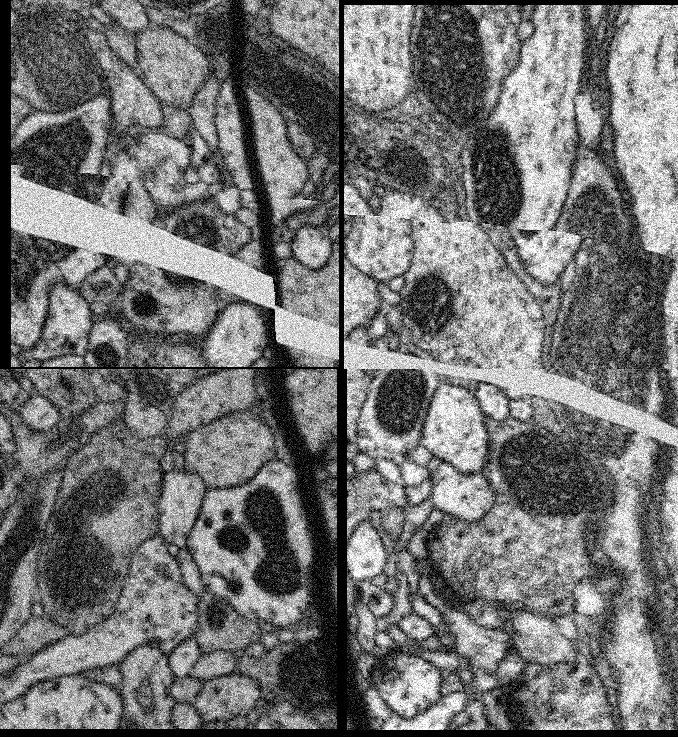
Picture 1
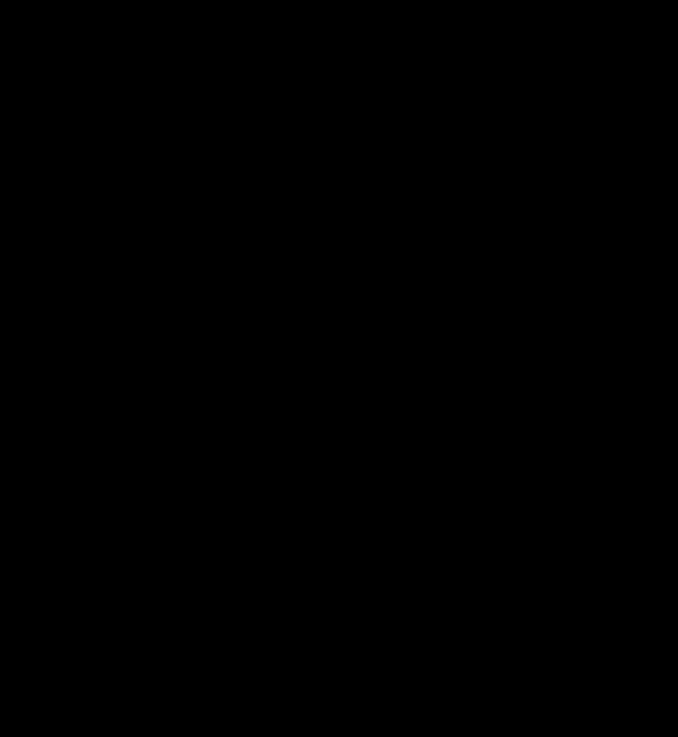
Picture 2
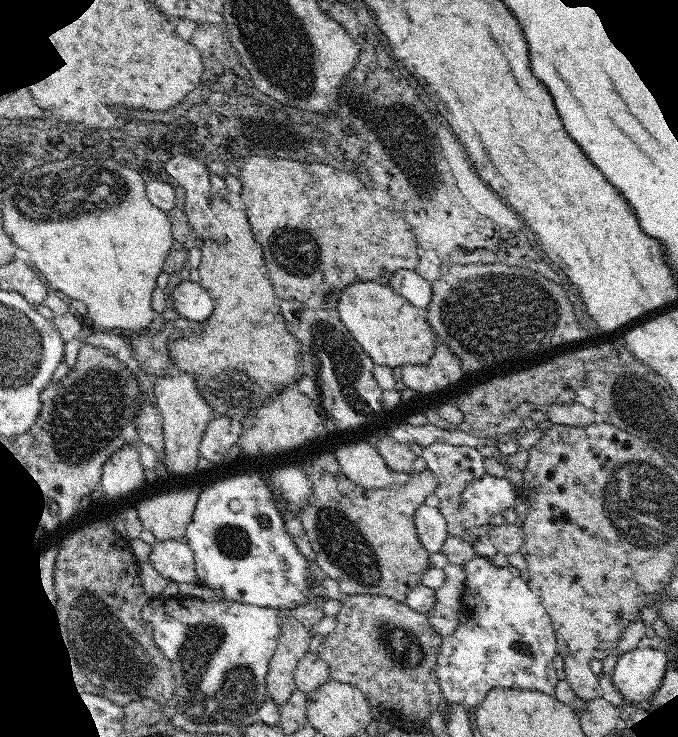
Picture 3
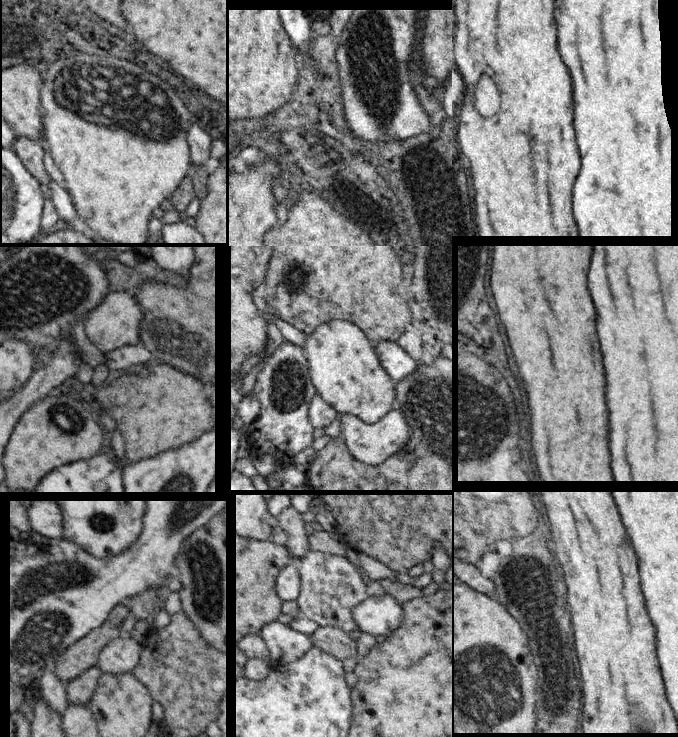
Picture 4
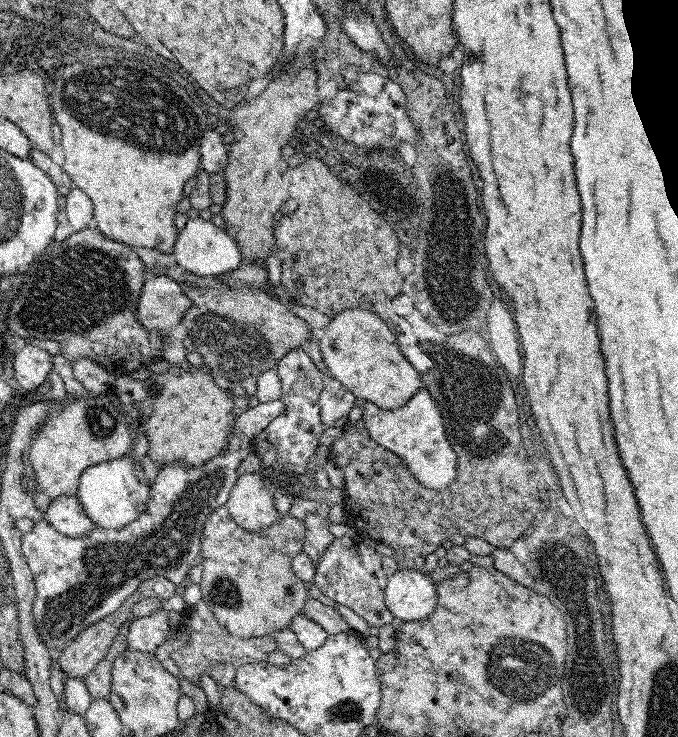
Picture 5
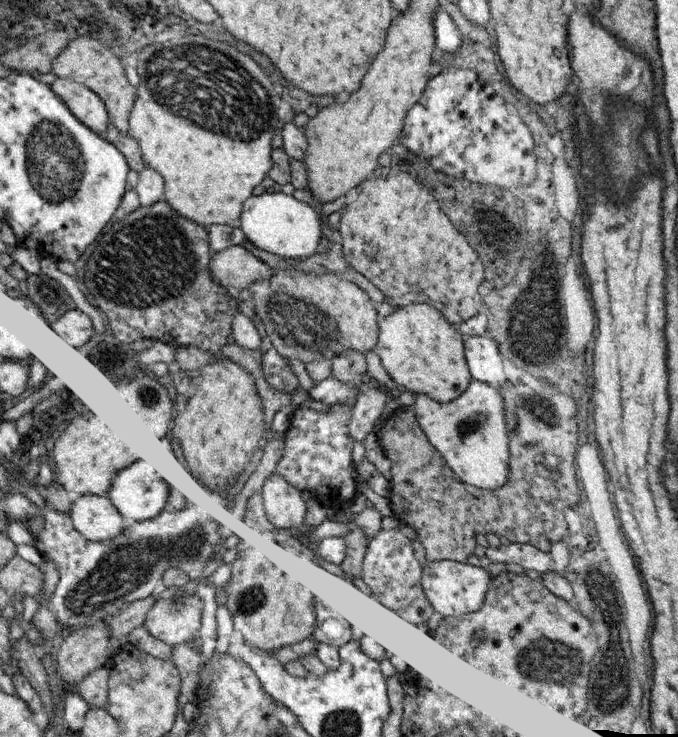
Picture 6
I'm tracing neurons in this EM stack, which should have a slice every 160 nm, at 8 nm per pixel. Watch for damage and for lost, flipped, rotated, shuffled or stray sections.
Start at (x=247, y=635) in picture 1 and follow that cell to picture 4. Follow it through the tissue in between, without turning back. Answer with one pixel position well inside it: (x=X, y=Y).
(x=78, y=660)

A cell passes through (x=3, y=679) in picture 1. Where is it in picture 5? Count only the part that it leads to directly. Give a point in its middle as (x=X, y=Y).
(x=83, y=580)

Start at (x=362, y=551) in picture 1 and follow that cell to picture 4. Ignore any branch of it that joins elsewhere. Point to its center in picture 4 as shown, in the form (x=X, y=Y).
(x=248, y=513)

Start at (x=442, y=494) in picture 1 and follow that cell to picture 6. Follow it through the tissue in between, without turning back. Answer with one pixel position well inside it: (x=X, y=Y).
(x=472, y=434)

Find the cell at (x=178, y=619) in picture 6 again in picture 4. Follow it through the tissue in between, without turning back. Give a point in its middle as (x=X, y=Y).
(x=123, y=656)

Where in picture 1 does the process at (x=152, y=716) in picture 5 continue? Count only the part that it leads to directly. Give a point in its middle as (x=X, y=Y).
(x=232, y=696)

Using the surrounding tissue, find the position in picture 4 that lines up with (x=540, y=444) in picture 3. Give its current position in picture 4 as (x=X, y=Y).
(x=430, y=592)

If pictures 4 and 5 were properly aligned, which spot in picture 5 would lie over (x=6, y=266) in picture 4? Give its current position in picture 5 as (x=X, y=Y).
(x=35, y=262)

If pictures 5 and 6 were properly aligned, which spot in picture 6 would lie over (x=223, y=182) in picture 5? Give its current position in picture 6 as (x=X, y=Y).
(x=297, y=158)

